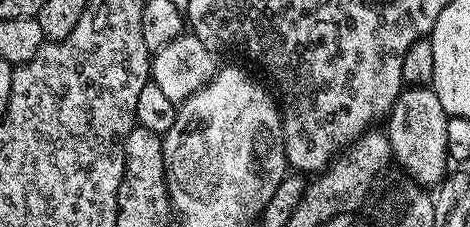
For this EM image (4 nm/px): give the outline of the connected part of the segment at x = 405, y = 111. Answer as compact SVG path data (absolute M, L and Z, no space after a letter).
M405 87L386 118L386 133L395 163L422 186L441 185L450 166L447 154L447 120L440 98L431 87Z

